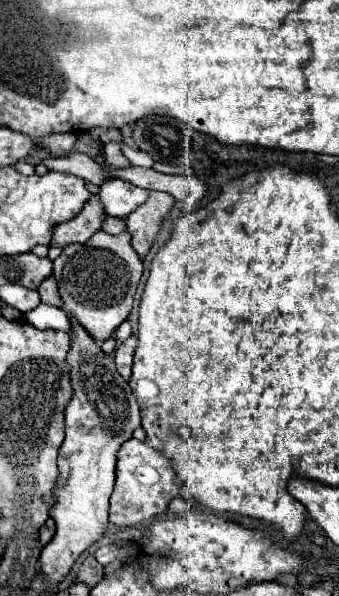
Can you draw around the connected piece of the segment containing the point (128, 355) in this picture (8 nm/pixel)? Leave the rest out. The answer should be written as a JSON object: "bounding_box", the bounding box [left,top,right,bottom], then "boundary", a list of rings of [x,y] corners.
{"bounding_box":[113,335,137,381],"boundary":[[[131,335],[129,339],[125,339],[113,353],[115,357],[115,365],[117,365],[117,371],[121,373],[121,377],[125,381],[129,381],[131,377],[131,365],[133,365],[133,353],[135,353],[135,345],[137,345],[137,337]]]}

